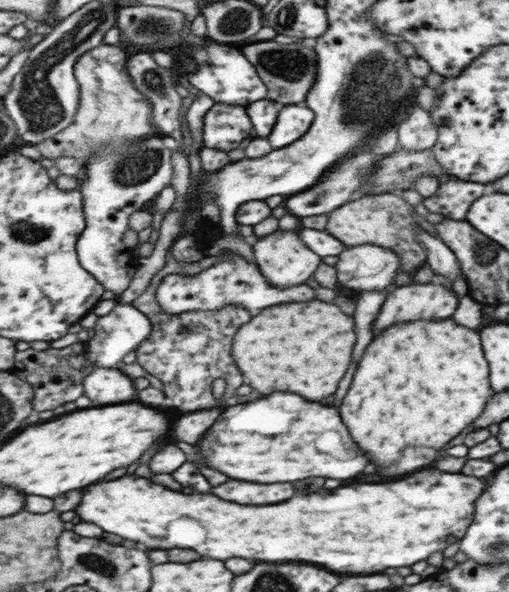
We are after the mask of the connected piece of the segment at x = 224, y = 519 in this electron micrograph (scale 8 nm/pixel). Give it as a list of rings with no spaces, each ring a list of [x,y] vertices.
[[[426,469],[406,475],[400,481],[380,485],[356,485],[338,489],[320,489],[312,495],[298,495],[284,503],[252,507],[222,501],[214,495],[182,495],[162,485],[154,485],[144,477],[124,475],[112,481],[100,481],[82,491],[74,513],[86,521],[98,525],[106,533],[120,535],[124,539],[144,543],[150,549],[194,549],[202,557],[228,559],[244,557],[252,561],[308,561],[326,565],[328,571],[370,575],[388,567],[402,567],[424,561],[434,551],[442,551],[446,545],[458,541],[474,515],[474,501],[488,487],[492,475],[486,479],[466,477],[460,473],[442,473],[438,469]]]

